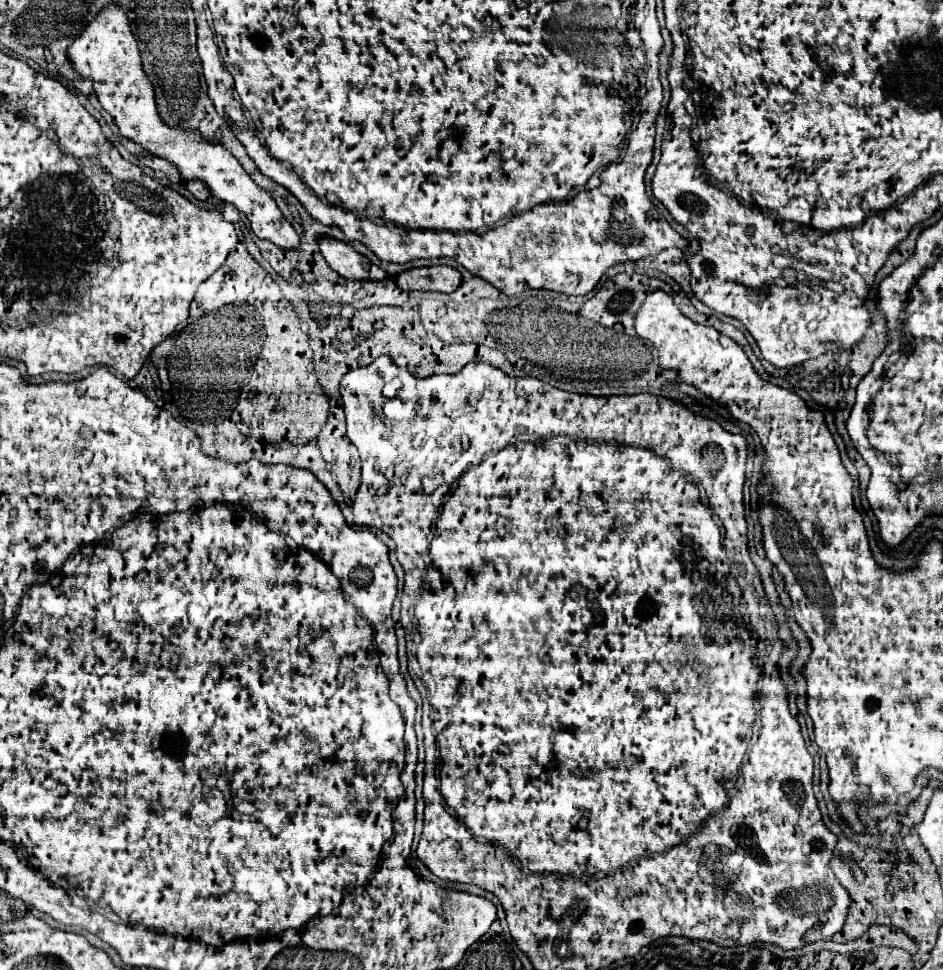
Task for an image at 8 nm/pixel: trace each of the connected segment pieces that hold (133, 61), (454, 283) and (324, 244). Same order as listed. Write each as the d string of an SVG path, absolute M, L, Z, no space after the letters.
M115 5L107 7L103 15L97 15L89 23L89 27L81 33L81 37L77 37L71 43L67 55L77 73L93 79L95 93L99 97L101 107L113 117L123 137L133 139L153 155L163 157L173 165L177 165L185 179L193 179L193 177L203 179L219 201L231 203L241 213L247 215L251 229L259 239L267 239L283 249L299 247L299 235L289 225L289 221L281 215L271 195L251 181L251 177L243 171L243 167L239 167L237 159L231 153L227 153L223 147L211 145L199 133L169 129L159 119L153 85L143 73L137 41L129 31L129 19L127 15L123 15L123 11L119 11L119 7Z
M447 265L419 267L403 271L395 277L395 283L403 291L441 291L453 293L461 283L461 273Z
M319 237L319 249L329 267L345 279L365 281L365 279L383 279L387 273L375 267L365 255L357 253L349 243L335 237Z

